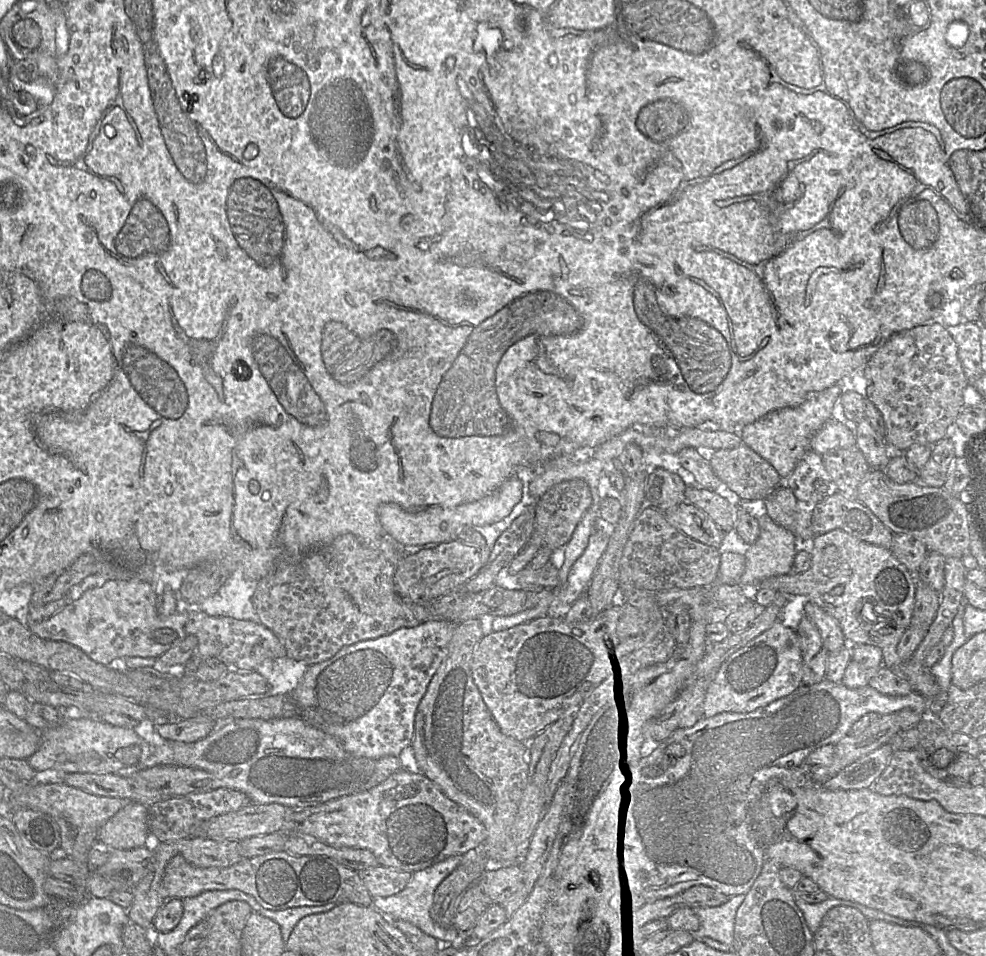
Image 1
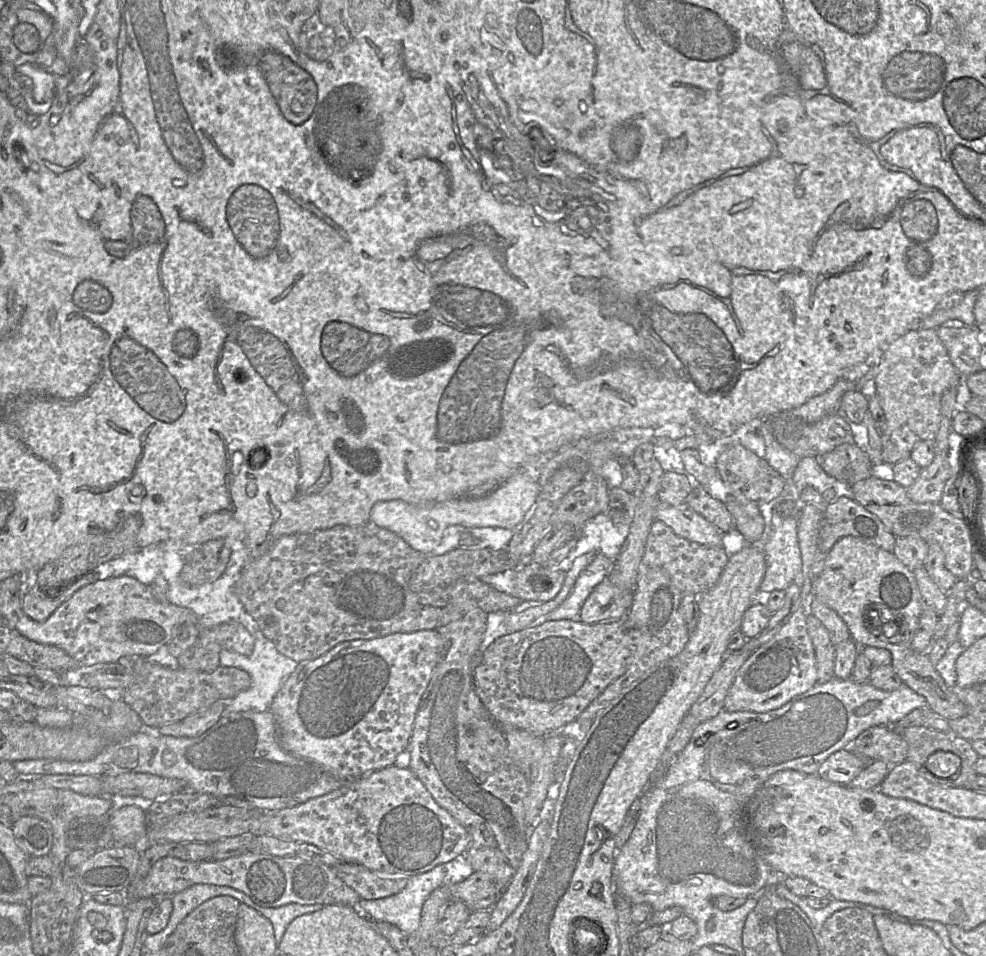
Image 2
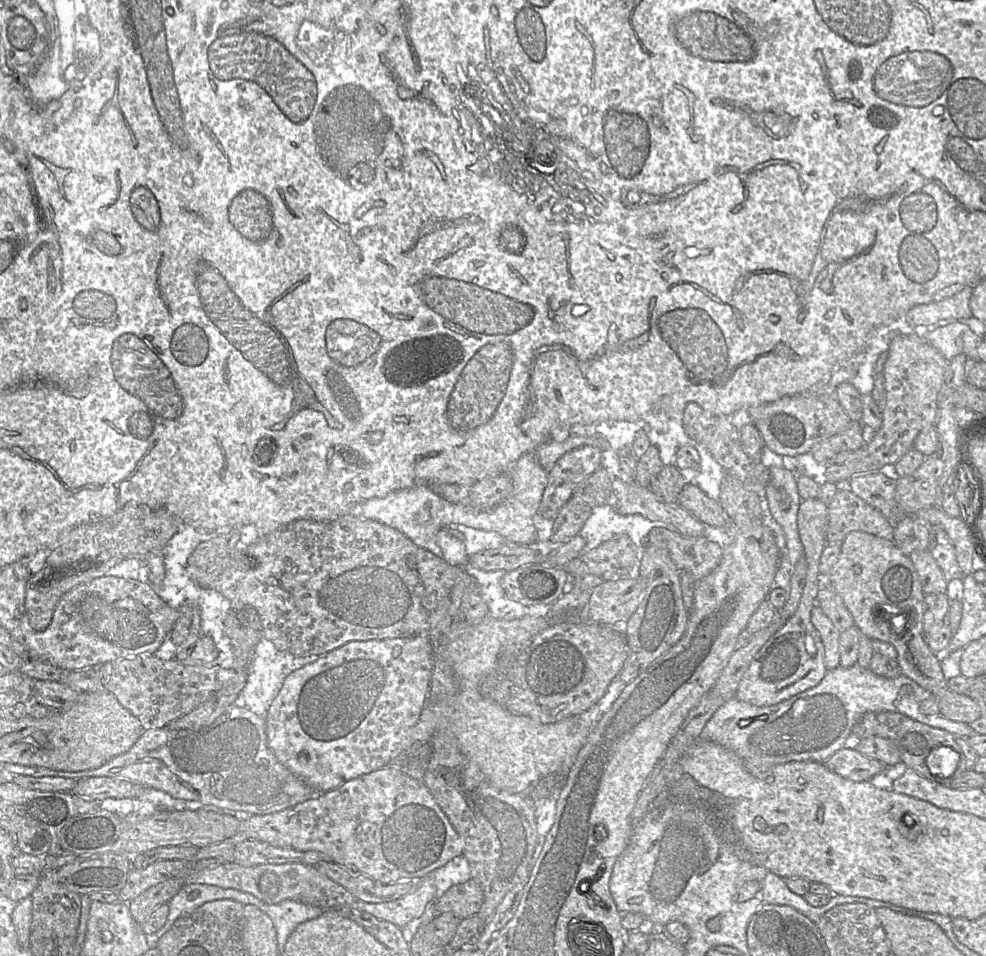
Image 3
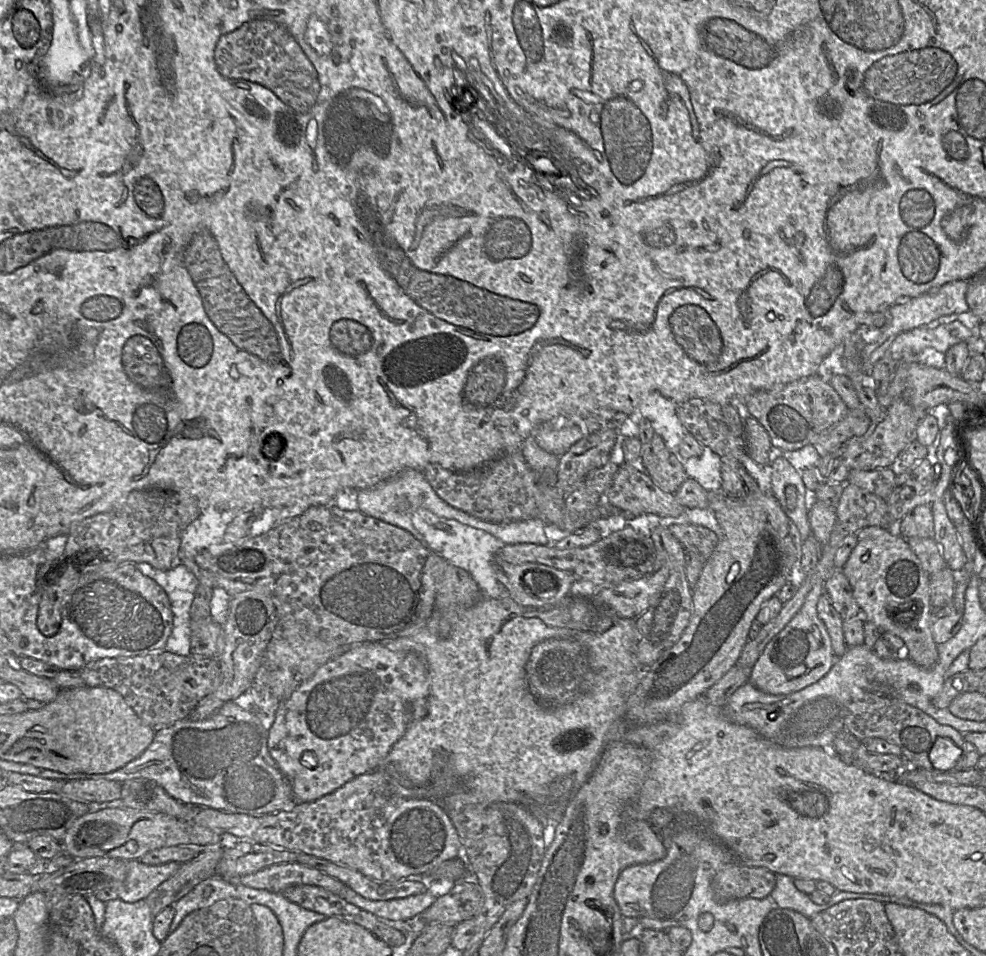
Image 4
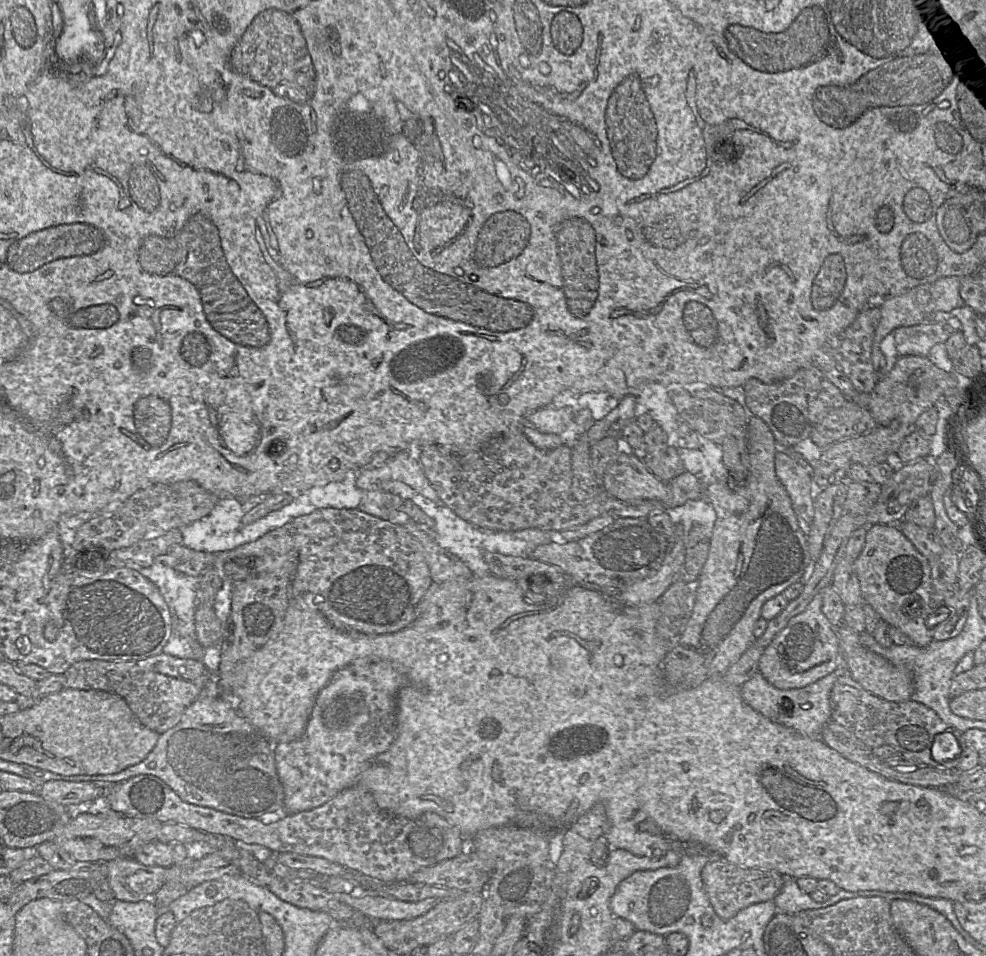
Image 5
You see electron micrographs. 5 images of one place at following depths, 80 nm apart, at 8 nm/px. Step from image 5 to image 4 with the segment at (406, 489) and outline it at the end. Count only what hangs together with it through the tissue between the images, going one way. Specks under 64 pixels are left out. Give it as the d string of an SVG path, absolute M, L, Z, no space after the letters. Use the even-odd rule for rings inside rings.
M441 519L438 524L441 524L446 529L446 551L443 551L442 558L466 570L477 583L482 592L482 596L493 599L507 597L508 593L499 582L492 566L494 555L496 555L506 543L488 532L462 524L456 520Z

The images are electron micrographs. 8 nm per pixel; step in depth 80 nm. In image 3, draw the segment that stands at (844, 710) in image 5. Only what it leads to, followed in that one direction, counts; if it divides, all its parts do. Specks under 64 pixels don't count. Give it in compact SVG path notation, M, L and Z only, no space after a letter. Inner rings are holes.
M868 712L865 713L852 728L852 742L864 738L878 736L891 740L899 749L901 761L908 768L915 770L920 775L931 779L931 772L926 764L926 758L930 751L938 746L948 746L960 754L960 761L952 777L958 777L965 772L965 758L956 743L956 737L948 731L933 728L926 724L913 720L903 714L895 712Z

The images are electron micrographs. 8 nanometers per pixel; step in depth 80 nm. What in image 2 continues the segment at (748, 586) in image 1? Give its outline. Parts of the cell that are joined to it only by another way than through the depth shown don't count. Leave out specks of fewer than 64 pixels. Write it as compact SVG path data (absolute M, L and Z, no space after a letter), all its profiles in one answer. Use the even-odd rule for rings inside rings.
M786 480L782 493L769 503L760 503L759 510L765 519L765 533L757 543L761 544L765 555L766 571L758 590L758 597L763 599L774 590L785 590L801 571L801 553L797 539L797 517L782 517L776 506L784 500L799 500L799 492L790 480Z

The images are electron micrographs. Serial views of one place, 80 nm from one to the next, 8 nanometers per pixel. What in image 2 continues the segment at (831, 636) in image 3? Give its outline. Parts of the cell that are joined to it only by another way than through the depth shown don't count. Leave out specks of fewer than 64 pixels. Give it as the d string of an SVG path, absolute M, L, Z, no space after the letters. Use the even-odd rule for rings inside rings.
M807 614L806 624L815 651L817 683L824 683L835 678L834 645L825 626L813 614Z

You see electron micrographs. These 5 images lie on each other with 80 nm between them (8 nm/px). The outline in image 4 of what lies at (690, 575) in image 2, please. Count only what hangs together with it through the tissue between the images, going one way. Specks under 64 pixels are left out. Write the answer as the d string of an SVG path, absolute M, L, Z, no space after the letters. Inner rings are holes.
M670 524L670 532L681 543L684 549L698 551L707 561L718 544L714 532L695 524Z

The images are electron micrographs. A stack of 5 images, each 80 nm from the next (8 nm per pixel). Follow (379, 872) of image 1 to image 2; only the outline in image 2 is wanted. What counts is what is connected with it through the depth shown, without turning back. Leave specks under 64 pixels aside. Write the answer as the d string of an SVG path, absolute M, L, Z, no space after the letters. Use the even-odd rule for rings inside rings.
M342 862L334 867L338 877L364 900L390 897L404 890L411 877L383 878L362 865Z

